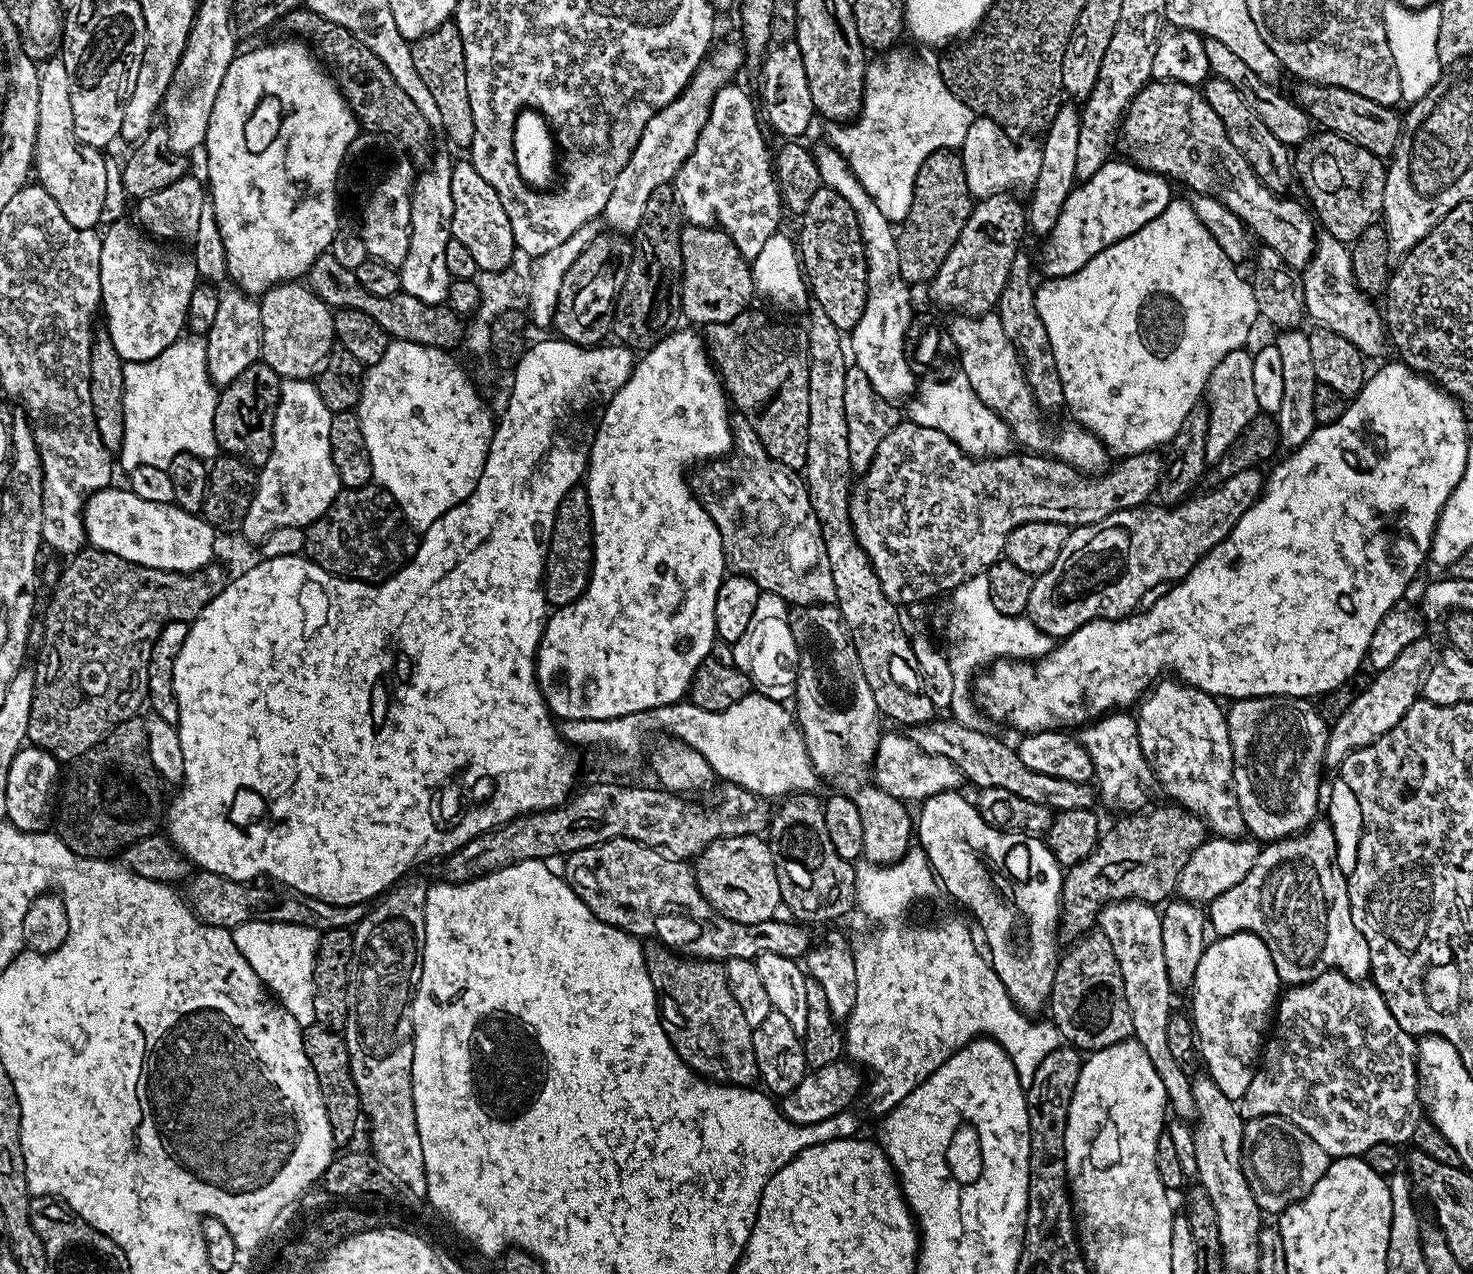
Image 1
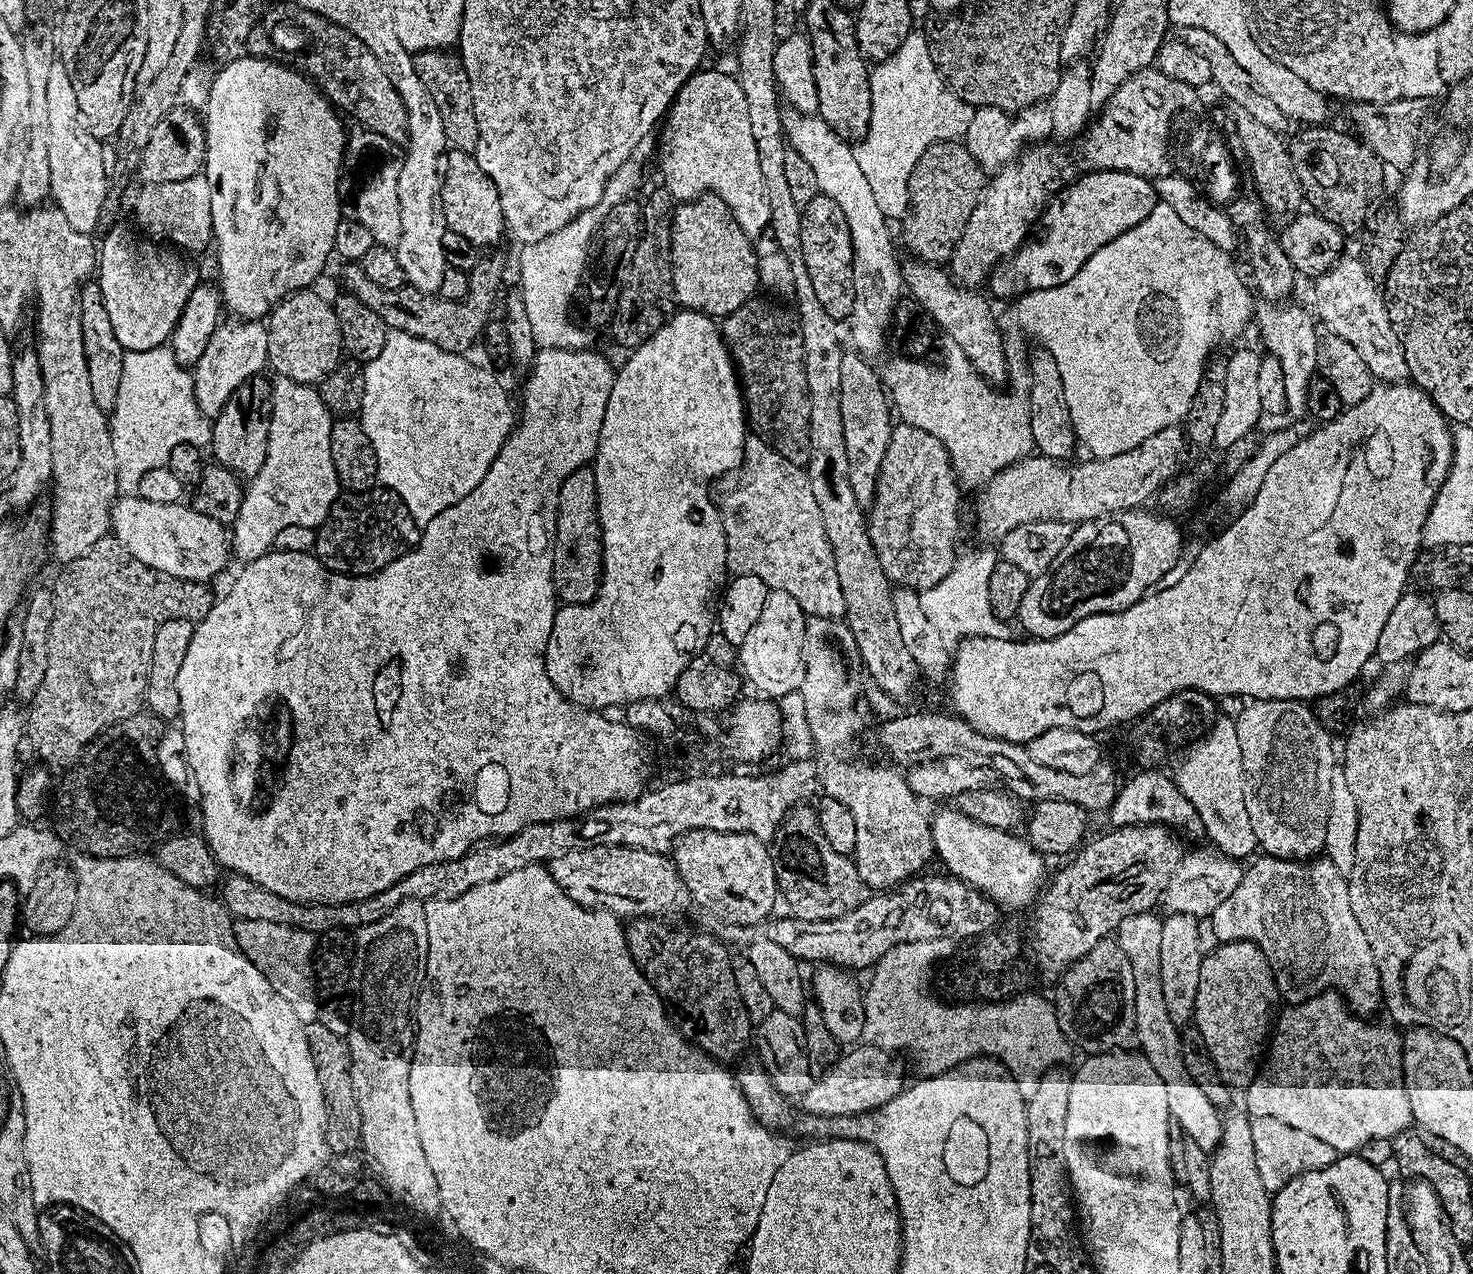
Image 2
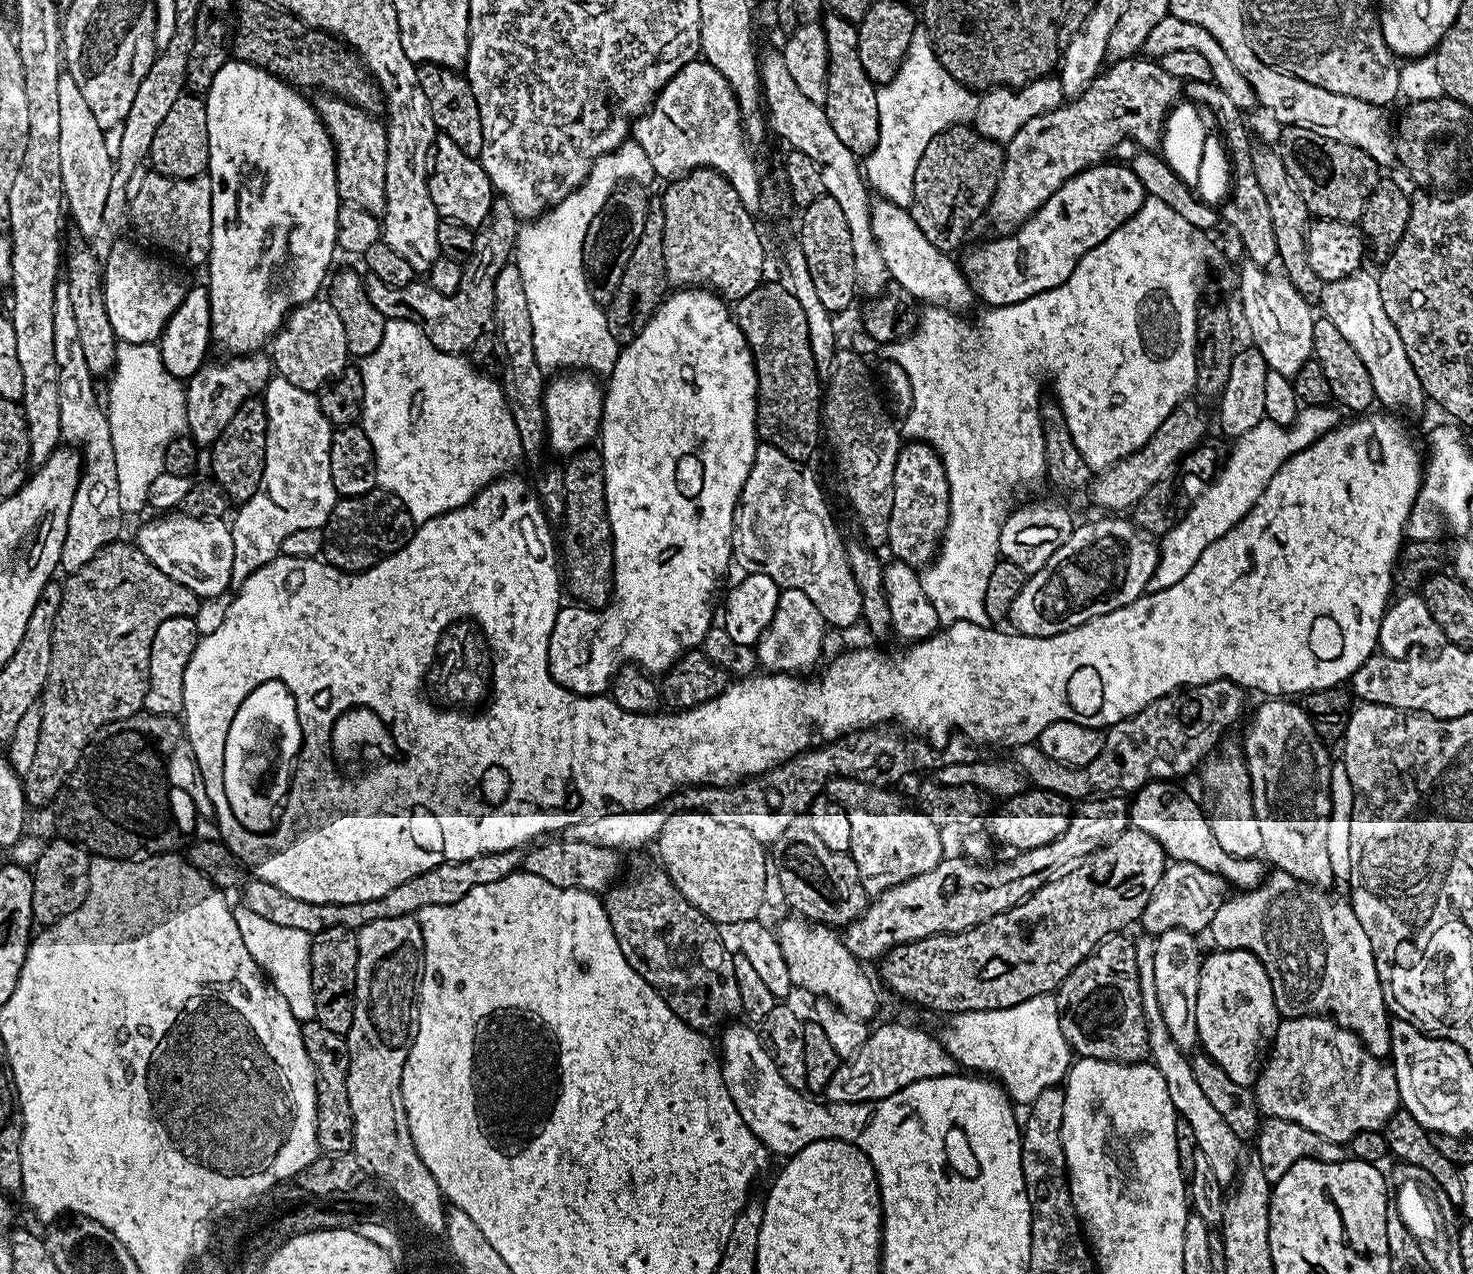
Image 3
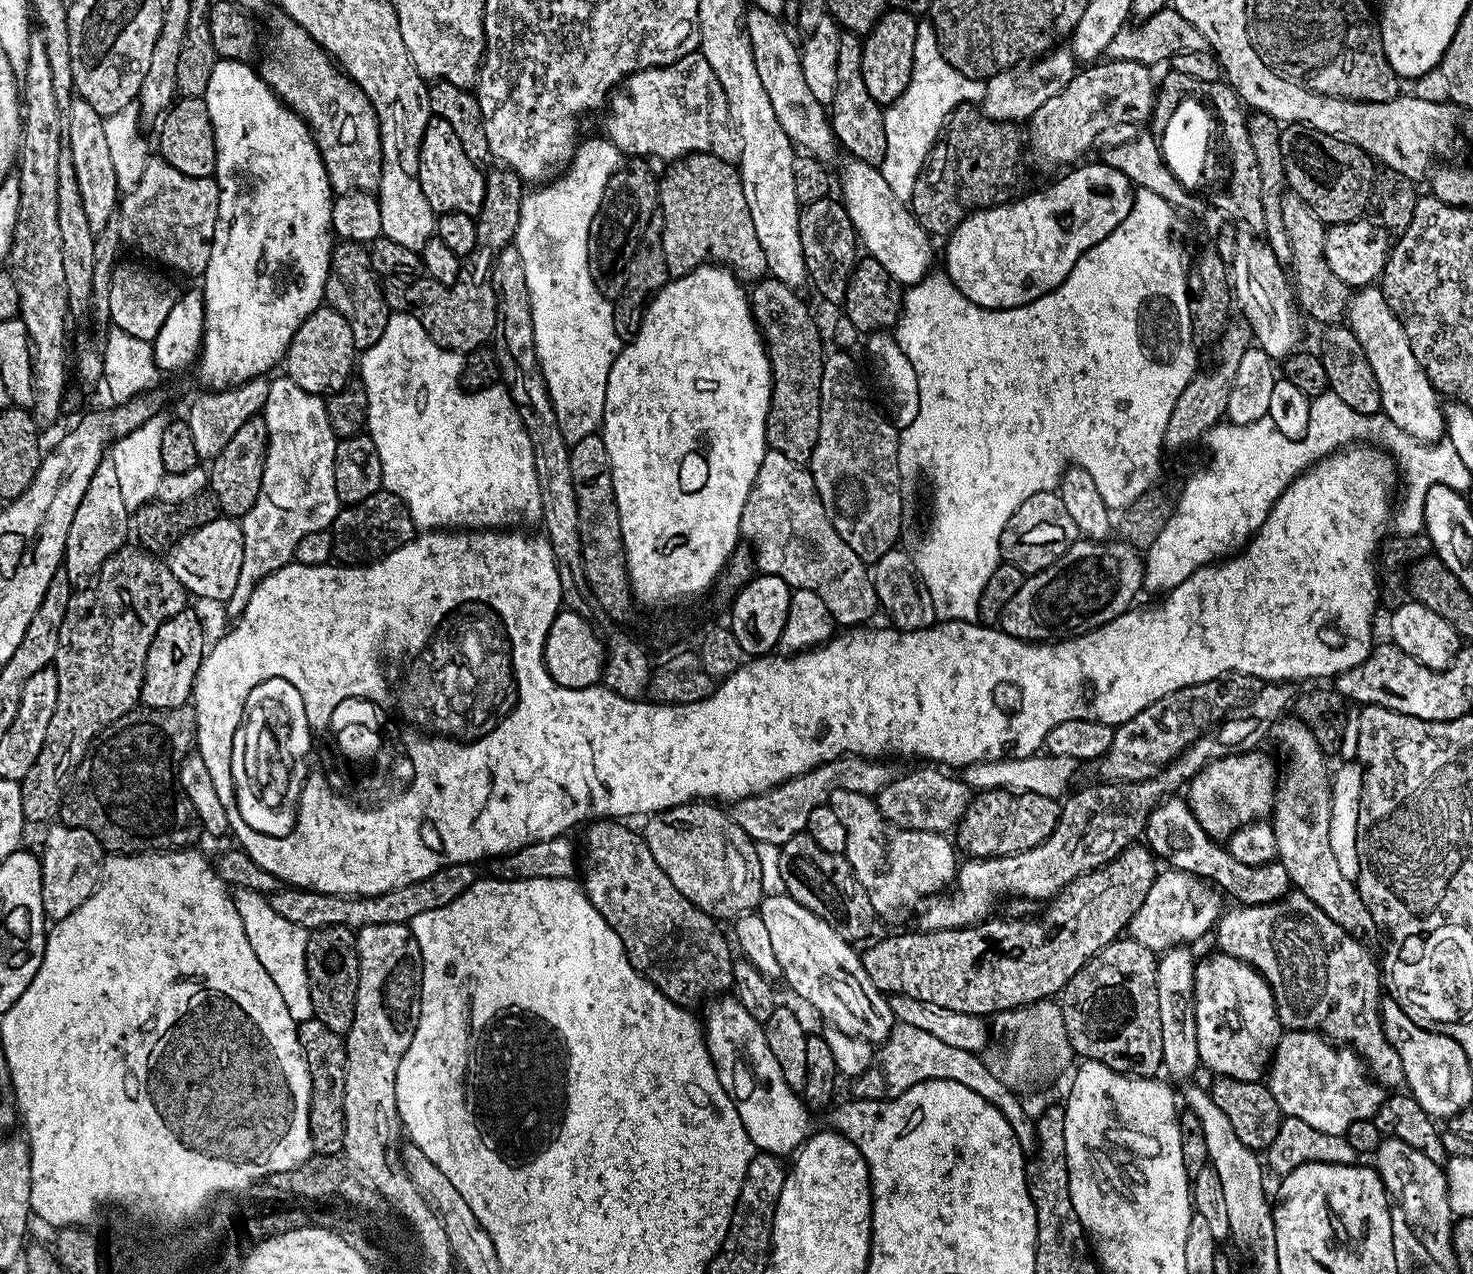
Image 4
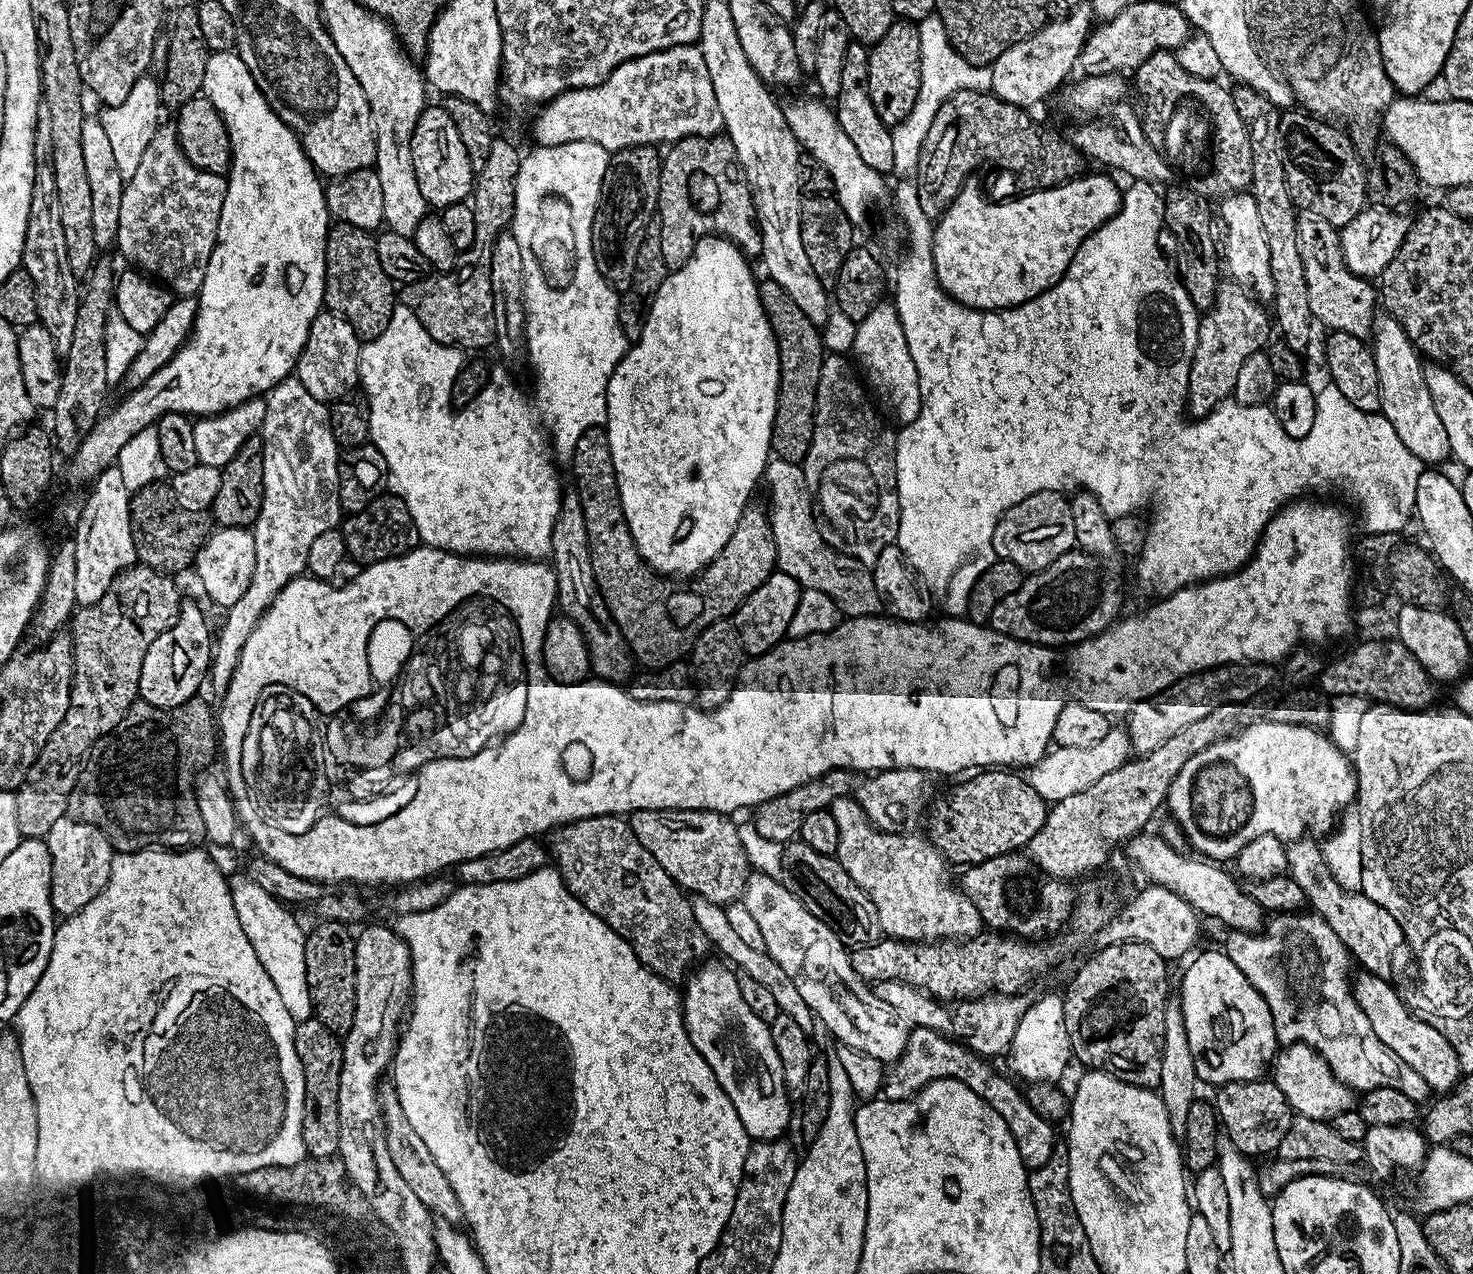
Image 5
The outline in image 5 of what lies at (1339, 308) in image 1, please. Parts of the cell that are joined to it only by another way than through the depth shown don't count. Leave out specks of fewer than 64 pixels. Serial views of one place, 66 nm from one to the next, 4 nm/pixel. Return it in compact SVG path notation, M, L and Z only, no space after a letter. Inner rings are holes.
M1385 315L1383 319L1375 325L1374 341L1371 345L1372 357L1376 359L1378 366L1378 386L1380 387L1380 412L1383 419L1393 426L1395 433L1401 438L1403 445L1416 454L1425 465L1440 466L1444 459L1452 456L1450 450L1450 438L1446 438L1446 429L1442 427L1442 421L1438 419L1438 413L1434 411L1434 402L1430 398L1430 390L1426 386L1424 377L1425 365L1422 361L1421 353L1416 351L1416 345L1409 340L1404 333L1404 328L1393 316Z

